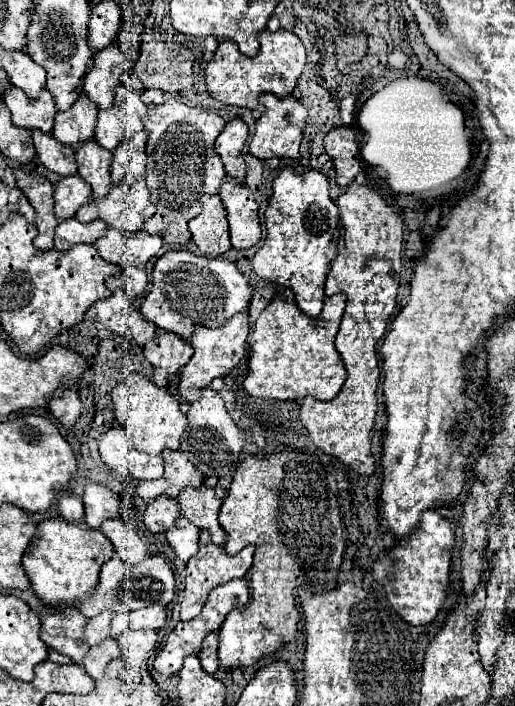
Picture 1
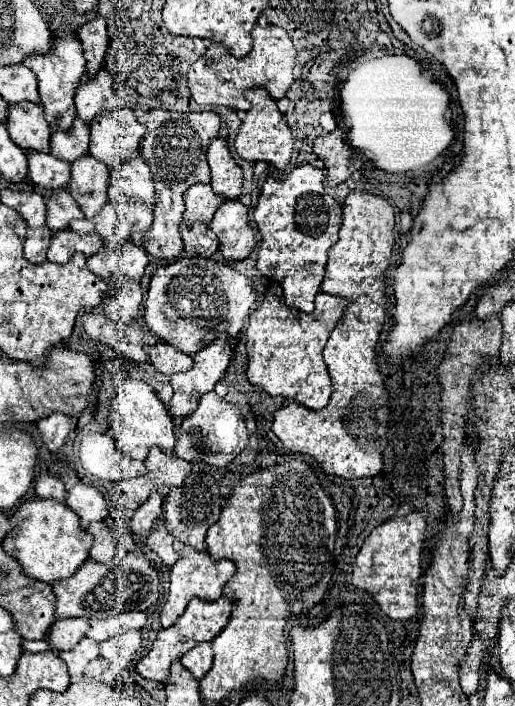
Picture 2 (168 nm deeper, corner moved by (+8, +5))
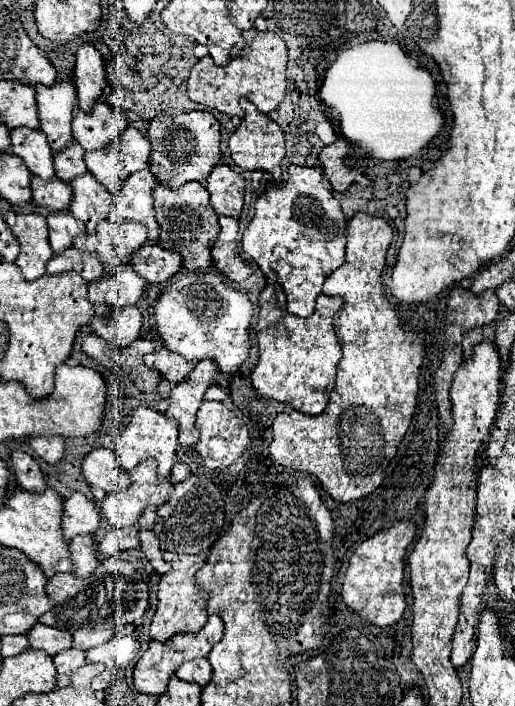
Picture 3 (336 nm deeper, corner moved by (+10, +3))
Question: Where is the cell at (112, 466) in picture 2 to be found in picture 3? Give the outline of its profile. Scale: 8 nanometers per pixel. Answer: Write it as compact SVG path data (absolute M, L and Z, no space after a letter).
M97 447L85 457L81 473L89 485L101 487L107 493L129 487L129 473L119 469L115 453L105 447Z

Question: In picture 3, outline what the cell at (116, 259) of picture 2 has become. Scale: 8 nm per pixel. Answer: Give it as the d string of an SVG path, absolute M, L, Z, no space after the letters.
M121 265L117 273L103 273L101 281L89 285L91 303L109 303L115 313L125 305L135 305L143 293L145 279L139 273L133 273L131 265Z

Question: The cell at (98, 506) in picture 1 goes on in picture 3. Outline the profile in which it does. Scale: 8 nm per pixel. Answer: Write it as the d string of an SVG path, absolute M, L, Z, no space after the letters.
M79 491L73 493L65 501L65 513L63 513L65 539L71 541L75 535L95 533L97 527L99 527L99 511L95 509L93 501L89 501Z

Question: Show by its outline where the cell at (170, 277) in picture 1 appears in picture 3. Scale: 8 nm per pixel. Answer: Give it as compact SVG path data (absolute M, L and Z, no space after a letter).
M179 271L155 303L157 331L165 347L185 359L213 359L227 375L235 373L249 355L249 325L255 307L243 289L229 287L221 275Z

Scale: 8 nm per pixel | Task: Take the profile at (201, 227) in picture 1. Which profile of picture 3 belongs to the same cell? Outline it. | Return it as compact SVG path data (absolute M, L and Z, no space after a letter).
M185 183L177 191L157 185L153 189L153 199L155 199L155 211L157 211L157 223L161 227L161 245L165 249L177 249L183 257L183 265L189 271L205 271L213 261L211 261L211 247L217 239L219 233L219 223L217 223L217 213L213 213L213 207L209 205L209 191L197 183Z

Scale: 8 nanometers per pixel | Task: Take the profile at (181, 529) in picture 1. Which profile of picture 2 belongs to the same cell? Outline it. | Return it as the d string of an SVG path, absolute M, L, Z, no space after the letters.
M159 519L153 525L153 529L151 529L149 537L147 537L147 543L163 559L165 565L173 565L179 559L179 553L173 551L173 537L167 535L167 529L165 529L163 519Z

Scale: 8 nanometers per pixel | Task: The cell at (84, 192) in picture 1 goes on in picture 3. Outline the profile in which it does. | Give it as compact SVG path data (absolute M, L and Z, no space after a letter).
M71 211L49 213L47 225L49 225L49 243L55 253L61 253L63 249L71 247L73 237L85 233L85 225L81 225L81 221L77 221L71 215Z

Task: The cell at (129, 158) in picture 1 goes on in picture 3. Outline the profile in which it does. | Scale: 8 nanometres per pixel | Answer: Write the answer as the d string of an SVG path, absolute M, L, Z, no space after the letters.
M141 169L133 173L133 177L125 179L123 191L115 197L115 207L109 215L109 219L121 221L121 219L133 219L147 227L147 237L157 239L159 237L159 225L155 221L155 209L153 209L153 189L157 185L157 179L149 169Z

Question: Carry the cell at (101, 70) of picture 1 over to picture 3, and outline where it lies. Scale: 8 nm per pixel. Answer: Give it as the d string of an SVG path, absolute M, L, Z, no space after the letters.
M97 101L89 113L81 111L79 107L73 111L73 139L81 143L85 151L95 151L115 141L121 137L125 127L127 119L107 101Z

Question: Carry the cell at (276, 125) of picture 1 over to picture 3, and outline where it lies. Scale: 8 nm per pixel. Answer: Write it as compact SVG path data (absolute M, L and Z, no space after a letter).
M241 99L241 107L245 109L245 117L243 117L241 125L237 127L237 131L229 139L229 151L231 151L235 165L239 165L243 169L251 169L251 171L255 171L255 169L269 171L277 182L281 182L281 162L285 157L283 131L279 129L279 125L269 115L259 113L259 109L249 99Z

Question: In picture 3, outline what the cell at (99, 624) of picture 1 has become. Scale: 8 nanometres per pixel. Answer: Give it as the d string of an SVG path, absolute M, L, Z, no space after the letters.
M37 623L29 631L27 639L31 643L31 649L43 649L43 651L47 651L53 657L53 655L61 653L63 649L71 647L73 635L69 631L59 631L55 627L47 627L43 623Z

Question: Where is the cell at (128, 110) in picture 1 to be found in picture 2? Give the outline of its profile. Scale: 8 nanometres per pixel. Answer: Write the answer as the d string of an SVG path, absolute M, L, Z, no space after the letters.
M127 107L97 115L97 119L91 123L89 155L113 169L139 155L143 135L145 127Z

